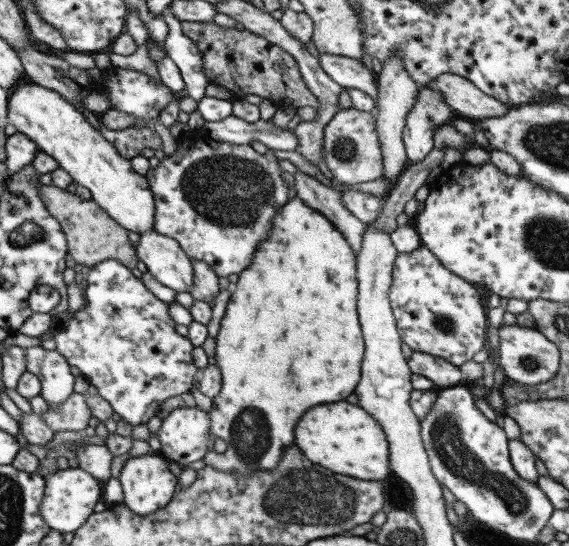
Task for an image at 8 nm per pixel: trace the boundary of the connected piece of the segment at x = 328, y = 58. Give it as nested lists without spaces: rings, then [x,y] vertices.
[[[324,53],[318,57],[326,75],[330,75],[343,89],[358,89],[374,99],[375,110],[378,108],[377,78],[359,59]]]

